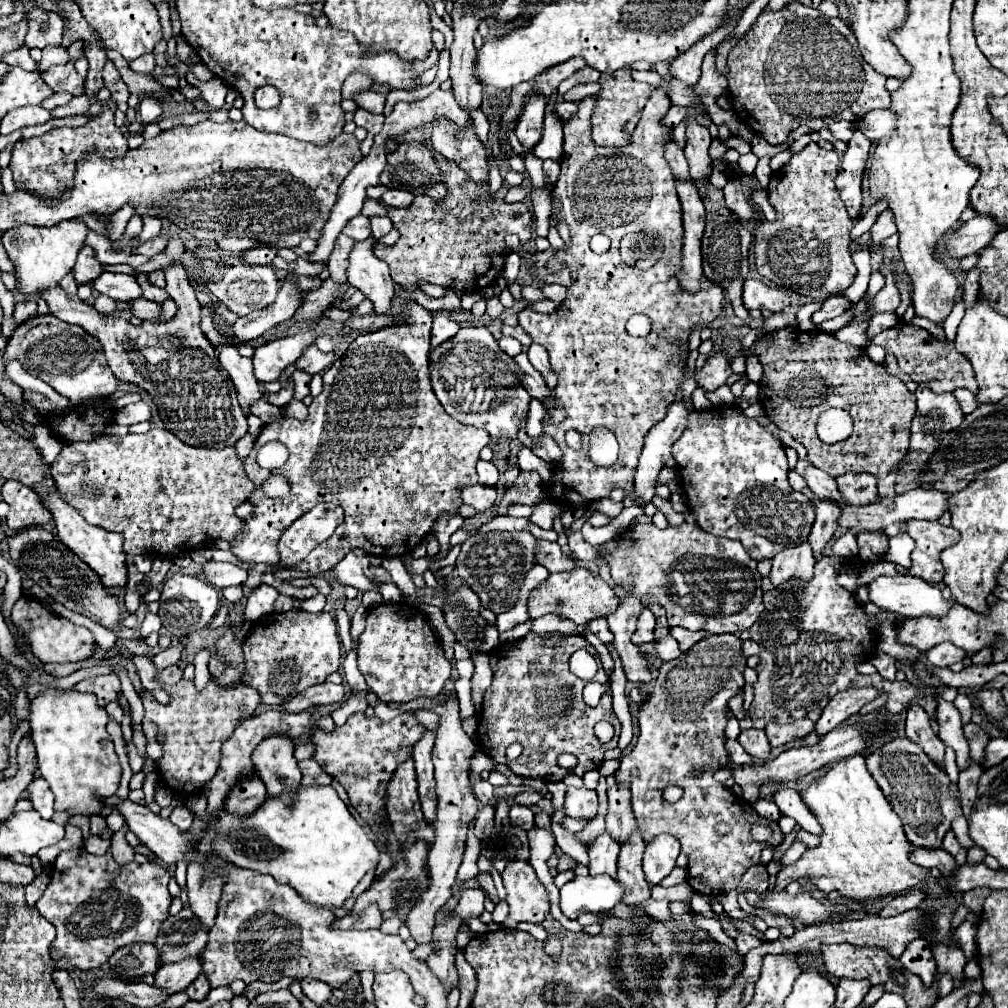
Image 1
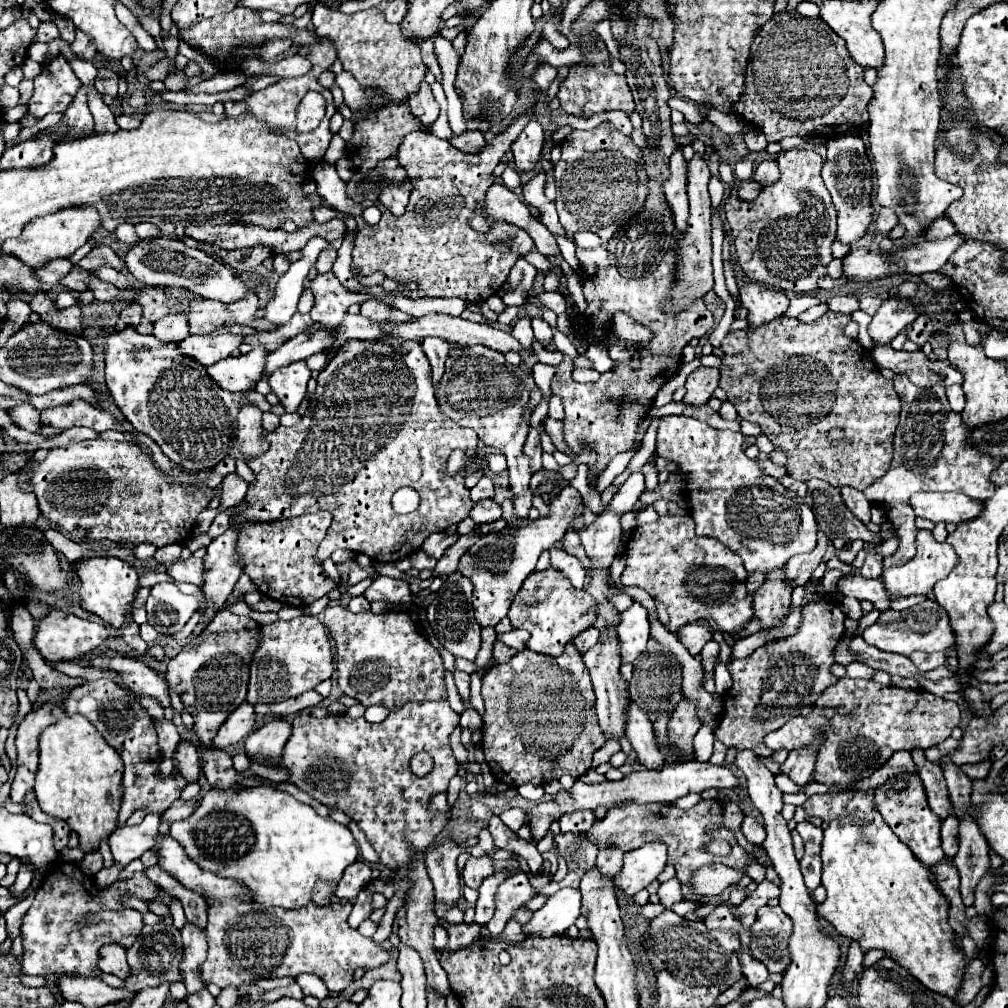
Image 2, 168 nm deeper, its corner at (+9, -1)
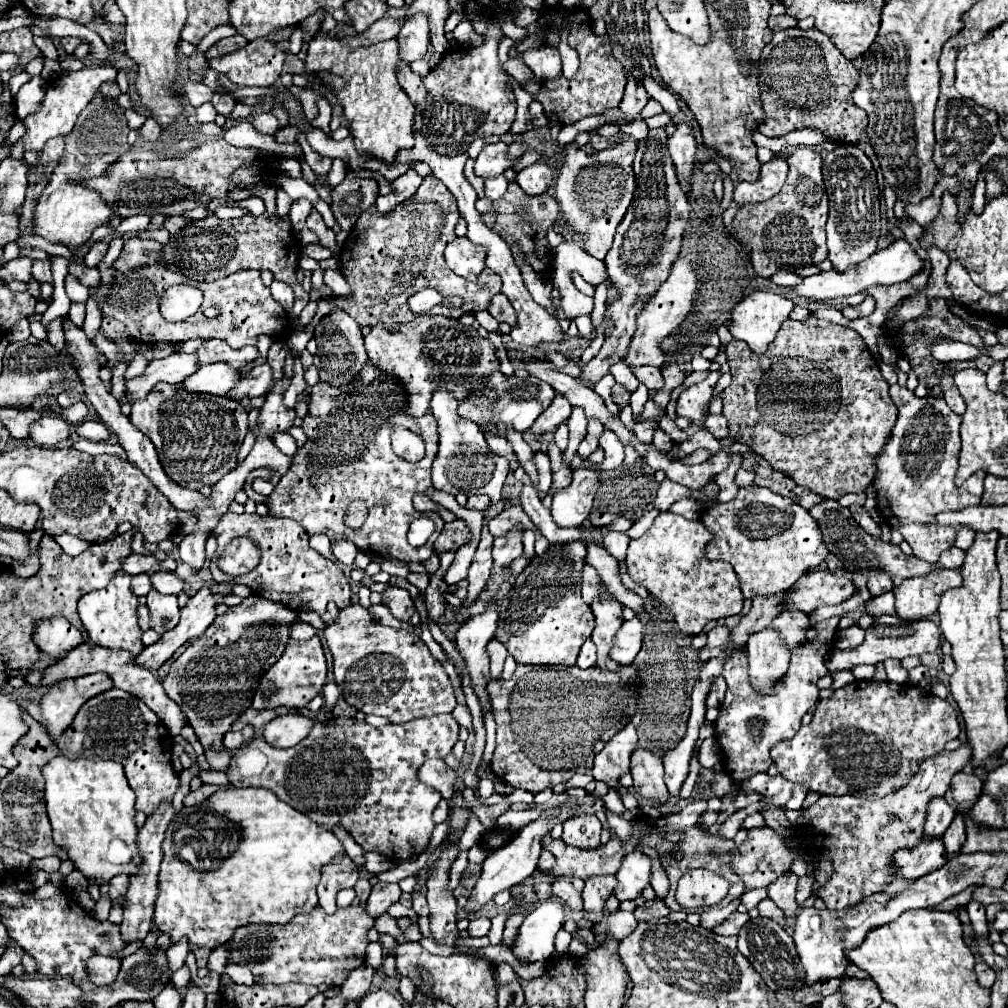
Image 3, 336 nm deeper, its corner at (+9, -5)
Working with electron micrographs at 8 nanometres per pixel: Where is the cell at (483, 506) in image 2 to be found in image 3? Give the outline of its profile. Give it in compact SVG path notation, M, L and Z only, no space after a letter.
M506 507L498 517L494 517L488 523L488 529L494 537L502 537L504 533L510 533L512 529L516 529L516 525L520 525L520 531L532 529L536 531L536 525L530 521L530 517L524 513L522 507Z

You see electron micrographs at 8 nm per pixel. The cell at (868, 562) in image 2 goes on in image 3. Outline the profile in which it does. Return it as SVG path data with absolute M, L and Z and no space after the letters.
M874 573L870 579L868 579L868 591L872 593L872 597L876 595L884 595L888 591L894 589L894 581L888 573Z

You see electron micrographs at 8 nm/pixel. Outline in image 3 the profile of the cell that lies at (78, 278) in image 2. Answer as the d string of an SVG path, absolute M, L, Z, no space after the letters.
M34 261L32 265L32 277L36 281L48 281L52 283L52 273L50 273L50 261Z

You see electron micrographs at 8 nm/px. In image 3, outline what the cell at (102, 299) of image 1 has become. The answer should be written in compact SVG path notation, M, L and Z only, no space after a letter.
M70 273L66 275L66 293L72 301L76 303L86 303L88 297L90 297L90 289L84 287L76 277L72 277Z

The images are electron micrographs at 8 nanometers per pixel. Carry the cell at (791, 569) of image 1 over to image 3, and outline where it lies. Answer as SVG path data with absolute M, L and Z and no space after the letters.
M764 629L752 633L748 639L748 659L750 659L750 681L752 689L760 695L772 695L776 681L780 681L790 663L790 651L774 629Z

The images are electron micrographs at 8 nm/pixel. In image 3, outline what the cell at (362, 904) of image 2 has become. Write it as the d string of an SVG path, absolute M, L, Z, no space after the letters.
M378 881L374 887L372 887L372 893L370 893L370 899L366 903L366 911L372 913L374 917L380 917L382 913L386 913L386 909L396 903L400 899L400 887L398 885L390 885L390 883L382 883Z

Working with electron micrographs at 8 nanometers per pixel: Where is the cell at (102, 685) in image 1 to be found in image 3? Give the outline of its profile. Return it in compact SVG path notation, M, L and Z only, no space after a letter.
M120 689L100 693L82 705L72 725L60 735L60 751L66 757L80 757L80 753L92 751L98 757L118 761L136 793L136 811L144 811L146 815L152 815L162 801L172 801L178 789L178 773L172 767L166 725L138 697Z

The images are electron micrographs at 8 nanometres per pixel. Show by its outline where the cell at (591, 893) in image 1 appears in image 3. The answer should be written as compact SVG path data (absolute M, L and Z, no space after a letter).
M548 899L534 907L518 929L512 953L520 963L548 961L554 953L554 937L562 929L566 905L560 899Z

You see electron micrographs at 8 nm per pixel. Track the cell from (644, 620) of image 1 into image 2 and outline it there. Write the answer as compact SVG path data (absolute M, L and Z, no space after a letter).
M634 603L620 615L620 625L616 627L620 641L622 663L632 663L640 653L644 653L650 639L648 611L640 603Z

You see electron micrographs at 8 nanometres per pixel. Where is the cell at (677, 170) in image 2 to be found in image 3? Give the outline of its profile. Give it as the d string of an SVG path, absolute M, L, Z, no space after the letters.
M678 123L676 131L668 137L666 141L668 145L668 153L676 165L678 171L678 179L684 191L690 189L690 175L692 175L692 167L694 167L694 153L696 153L696 141L690 133L690 127L686 123Z

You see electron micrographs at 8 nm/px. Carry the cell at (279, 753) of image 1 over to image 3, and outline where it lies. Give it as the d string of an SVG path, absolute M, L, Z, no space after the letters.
M288 713L272 719L264 729L264 739L274 747L294 747L312 729L314 719L302 713Z

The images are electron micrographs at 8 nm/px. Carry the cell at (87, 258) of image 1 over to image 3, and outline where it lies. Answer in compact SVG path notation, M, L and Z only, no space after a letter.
M98 241L98 243L94 243L94 245L90 247L90 251L86 253L86 257L84 257L86 265L88 265L88 267L96 267L96 265L104 259L106 251L108 251L108 243L106 243L106 241Z

